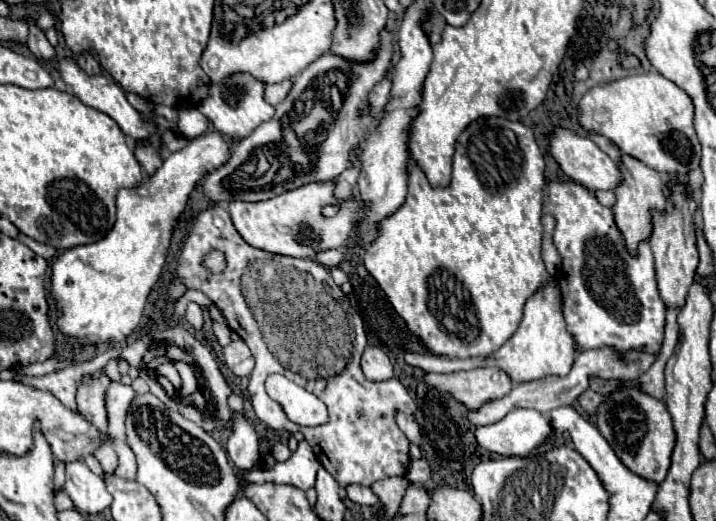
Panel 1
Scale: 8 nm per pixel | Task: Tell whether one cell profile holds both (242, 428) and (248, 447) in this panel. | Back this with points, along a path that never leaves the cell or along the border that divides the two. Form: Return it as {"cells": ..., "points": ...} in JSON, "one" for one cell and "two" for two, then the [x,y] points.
{"cells":"one","points":[[247,438]]}

